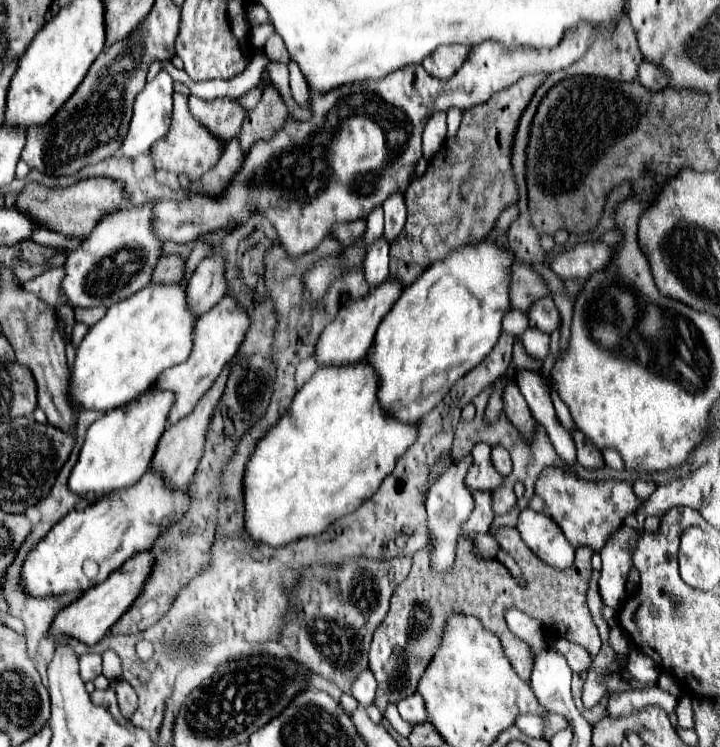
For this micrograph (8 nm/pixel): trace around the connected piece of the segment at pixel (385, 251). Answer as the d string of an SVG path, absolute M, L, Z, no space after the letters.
M382 235L366 249L364 257L364 275L370 287L376 287L388 279L388 263L390 263L390 241L386 241L386 237Z

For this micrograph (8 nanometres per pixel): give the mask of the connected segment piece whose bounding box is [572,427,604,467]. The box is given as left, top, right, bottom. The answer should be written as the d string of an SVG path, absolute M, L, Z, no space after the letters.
M572 429L572 439L576 443L576 457L582 467L602 467L602 453L600 449L578 429Z

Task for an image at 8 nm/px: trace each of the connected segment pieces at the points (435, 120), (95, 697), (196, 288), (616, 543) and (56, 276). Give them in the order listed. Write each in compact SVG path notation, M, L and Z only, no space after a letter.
M438 112L430 119L424 131L424 157L430 161L440 147L445 145L447 136L446 112Z
M110 687L110 689L106 689L106 691L94 691L92 695L92 701L96 703L96 705L102 705L102 707L106 707L120 723L126 723L126 719L122 717L122 713L120 713L120 709L118 709L118 703L116 703L116 693L114 693L114 689Z
M222 255L204 257L188 281L188 301L194 315L210 311L228 293L226 261Z
M628 525L620 527L616 535L608 539L604 549L600 551L602 557L602 571L598 581L598 591L602 603L610 609L620 609L626 599L626 577L632 569L630 563L630 549L634 545L636 531Z
M54 269L54 271L46 271L44 275L38 275L26 283L22 283L24 291L34 293L36 297L40 297L44 303L48 303L52 309L64 307L68 305L68 299L62 293L62 279L64 279L64 269Z

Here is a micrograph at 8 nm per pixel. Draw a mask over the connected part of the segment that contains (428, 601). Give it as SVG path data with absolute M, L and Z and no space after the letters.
M514 527L496 529L494 537L500 541L502 549L510 557L514 557L514 561L520 565L522 575L526 579L526 587L520 587L502 563L496 563L494 559L476 557L472 551L472 541L466 537L458 539L454 565L452 569L444 573L438 573L432 569L430 547L414 553L412 571L406 577L406 581L396 587L392 601L390 601L390 611L386 619L376 627L372 635L370 651L368 651L370 671L374 673L378 681L378 691L376 691L376 701L374 701L378 707L386 707L388 703L396 703L416 693L418 679L422 677L422 671L430 663L440 643L442 627L450 613L476 615L488 631L500 637L506 657L510 659L512 667L524 681L528 681L532 673L532 649L526 641L512 635L510 629L506 627L504 611L508 607L526 611L530 617L540 619L546 627L558 629L560 637L586 647L586 651L592 657L598 655L600 637L586 607L586 589L588 589L590 575L592 575L592 565L590 565L592 551L588 547L580 547L576 553L574 565L566 571L558 571L558 569L548 567L544 561L540 561L522 543Z

